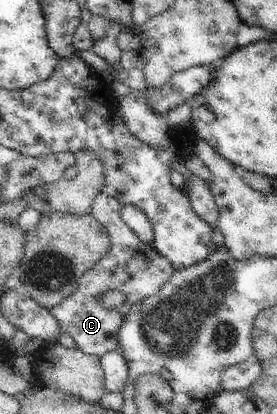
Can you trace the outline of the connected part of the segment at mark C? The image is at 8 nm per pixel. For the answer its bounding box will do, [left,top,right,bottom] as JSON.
[49,191,176,358]

